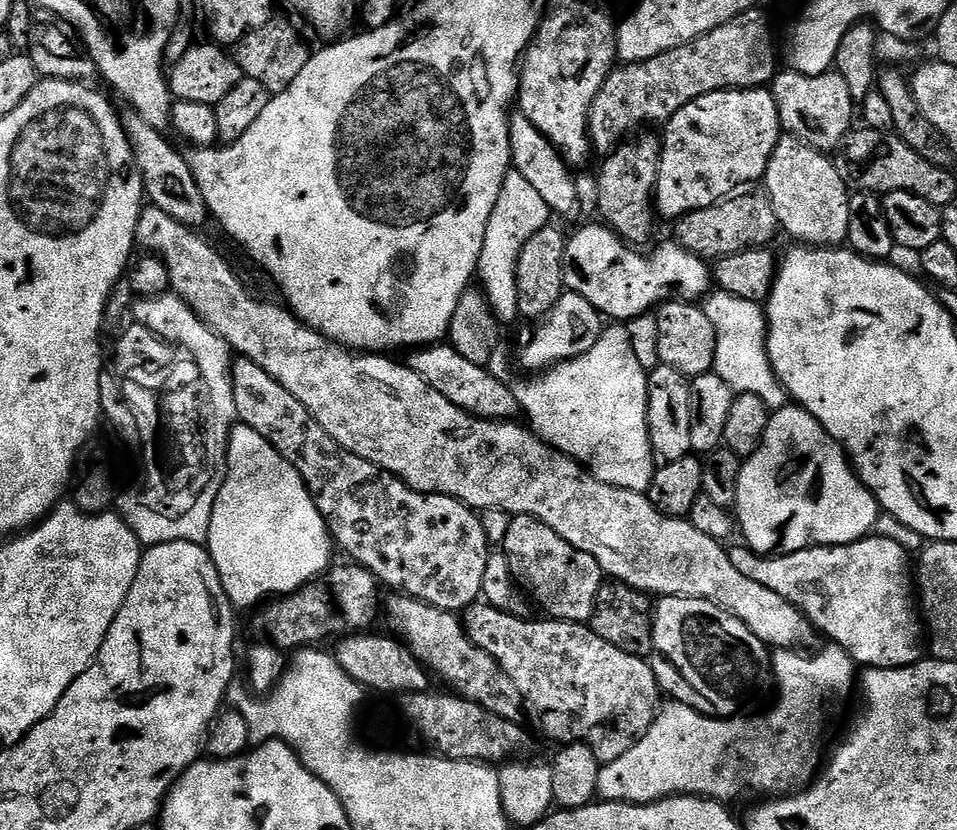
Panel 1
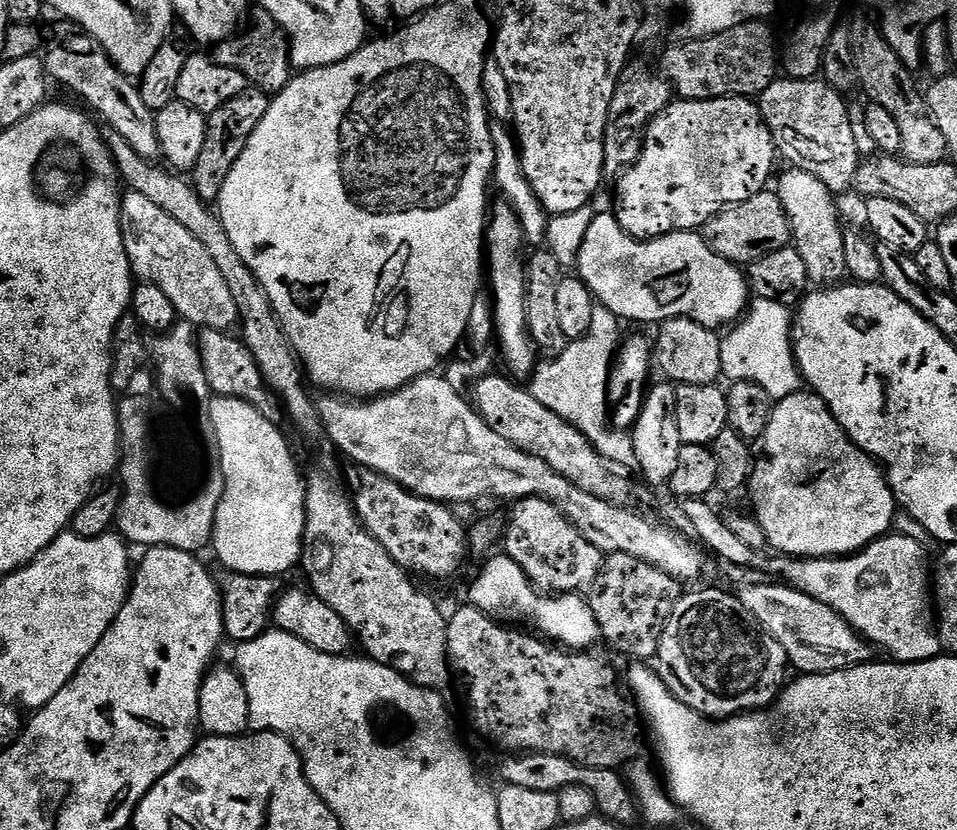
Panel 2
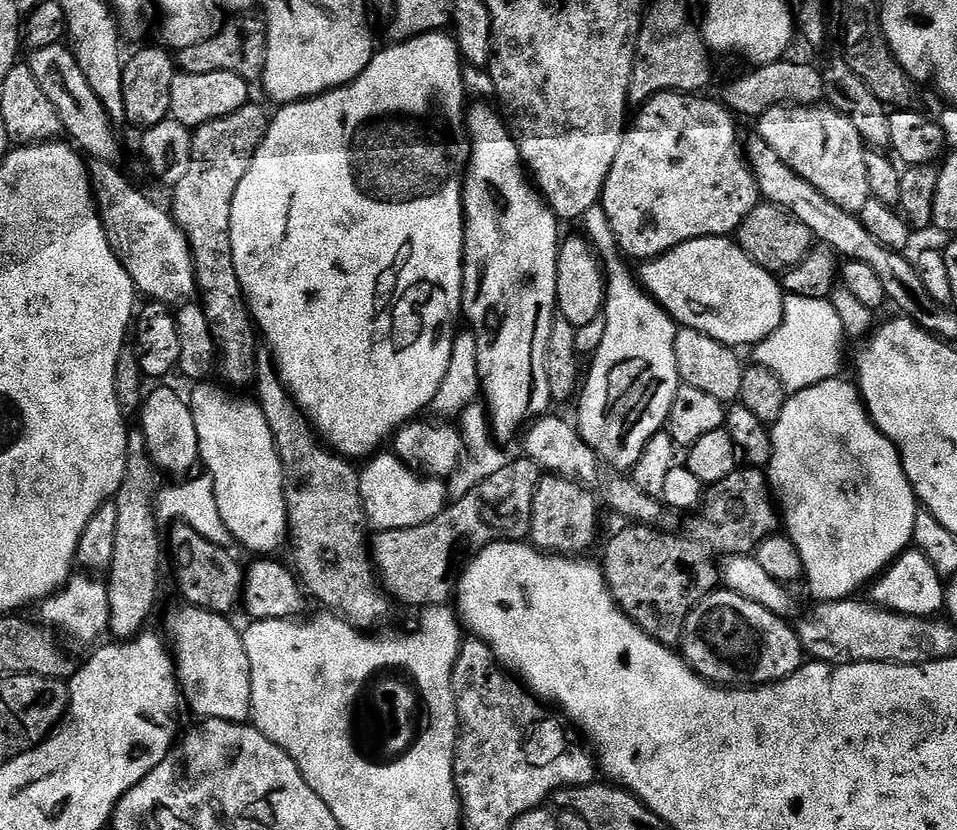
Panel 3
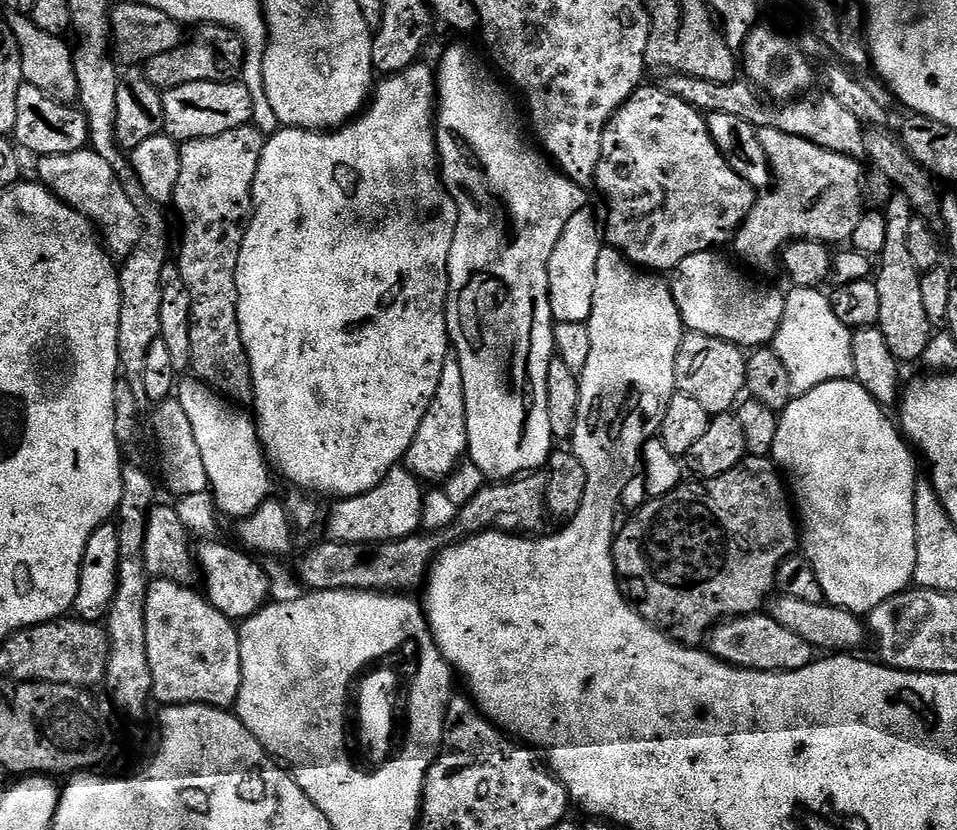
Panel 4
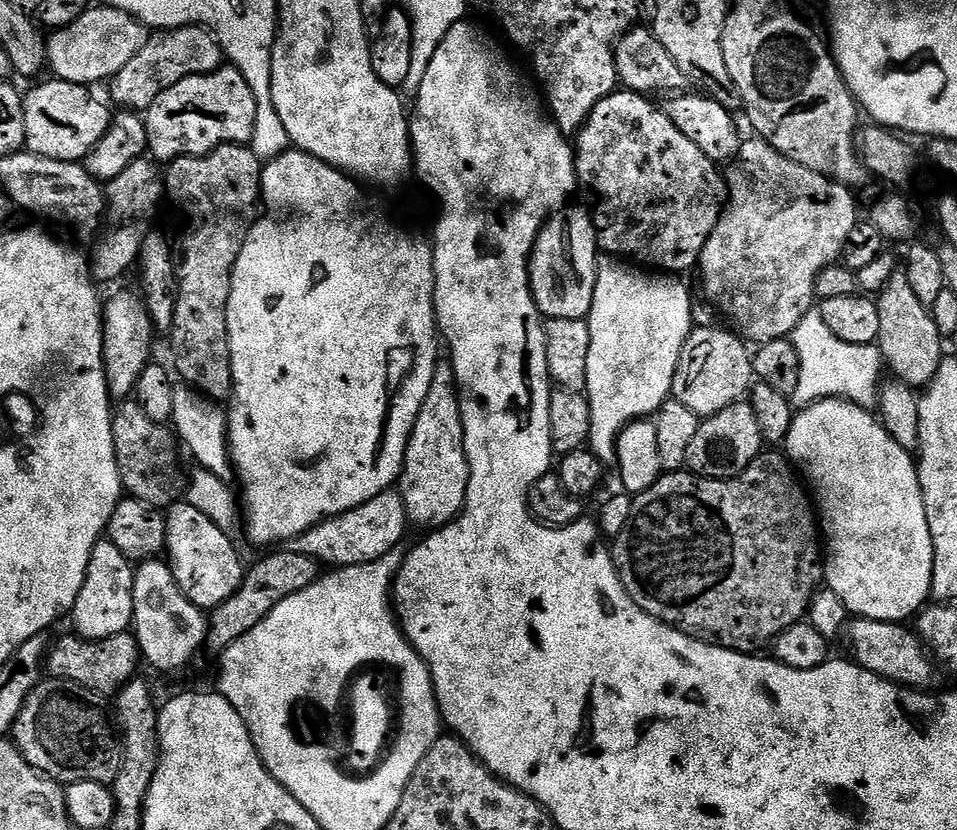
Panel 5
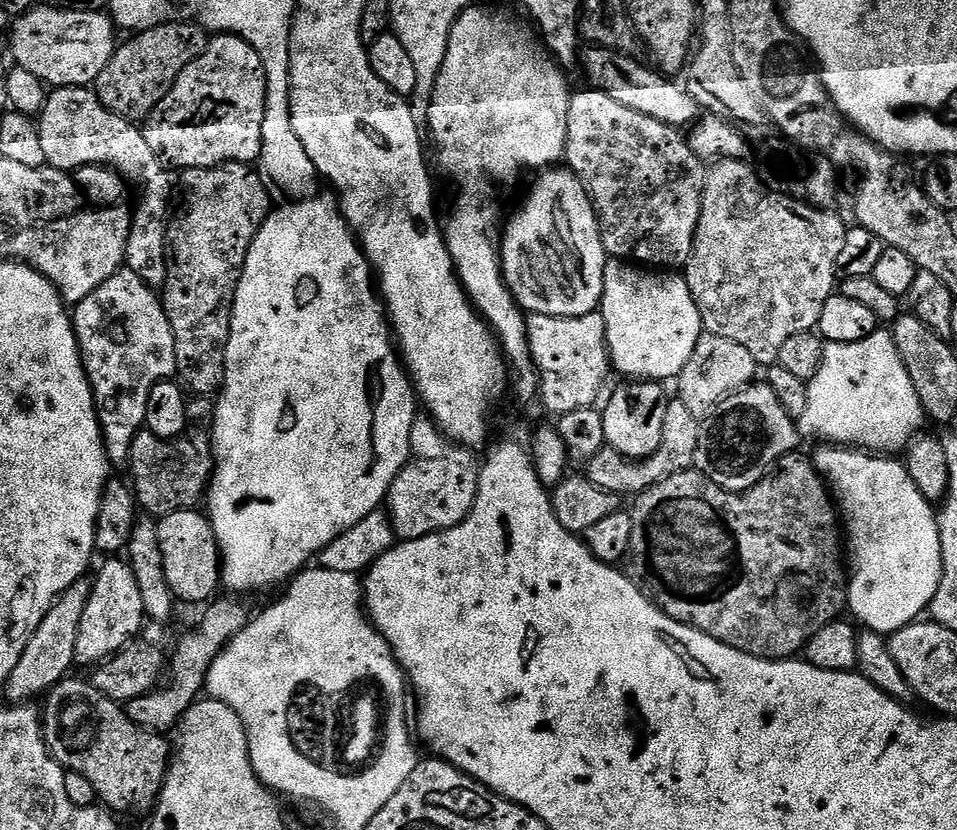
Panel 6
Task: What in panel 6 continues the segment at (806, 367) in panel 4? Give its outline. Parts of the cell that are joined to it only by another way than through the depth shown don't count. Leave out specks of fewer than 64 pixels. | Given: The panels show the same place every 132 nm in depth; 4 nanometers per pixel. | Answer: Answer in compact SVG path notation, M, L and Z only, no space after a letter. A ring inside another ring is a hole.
M877 330L870 338L862 338L862 342L849 344L825 343L822 366L814 379L807 381L808 397L806 410L798 418L798 427L805 437L813 436L816 442L827 442L832 446L851 446L857 450L867 450L873 454L896 454L896 451L907 449L908 441L921 431L920 423L925 423L924 407L918 402L918 394L914 390L914 382L910 382L910 374L906 374L906 366L902 366L902 358L898 358L898 350L892 341L892 333L888 330Z

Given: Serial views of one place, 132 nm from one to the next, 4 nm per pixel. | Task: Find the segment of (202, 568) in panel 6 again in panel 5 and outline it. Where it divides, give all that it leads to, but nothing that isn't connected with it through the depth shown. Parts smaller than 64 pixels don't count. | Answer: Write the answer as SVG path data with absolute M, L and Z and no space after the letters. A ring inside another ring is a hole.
M177 502L172 504L164 512L166 522L166 563L172 569L174 578L194 602L202 610L211 610L218 607L226 598L233 596L242 586L246 564L240 561L240 552L237 545L202 510L197 510L195 506L190 506L187 502Z

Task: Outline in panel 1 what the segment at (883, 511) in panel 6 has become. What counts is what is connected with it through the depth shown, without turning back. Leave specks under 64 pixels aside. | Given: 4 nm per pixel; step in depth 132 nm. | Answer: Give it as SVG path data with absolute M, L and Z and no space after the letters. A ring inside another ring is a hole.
M789 402L769 415L764 441L754 455L743 461L738 478L734 516L747 547L758 556L771 558L803 548L852 544L869 535L881 515L880 503L860 481L844 449L806 409Z

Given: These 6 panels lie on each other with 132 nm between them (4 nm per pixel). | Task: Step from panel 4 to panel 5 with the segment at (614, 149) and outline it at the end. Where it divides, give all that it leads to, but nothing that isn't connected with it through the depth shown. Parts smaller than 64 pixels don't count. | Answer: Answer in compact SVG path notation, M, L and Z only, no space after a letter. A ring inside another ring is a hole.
M617 90L610 93L588 116L588 120L580 127L580 131L574 140L574 151L576 154L576 179L581 185L584 184L596 196L601 196L600 205L594 211L594 223L596 225L596 243L601 253L613 257L623 258L628 262L635 262L640 266L647 266L652 270L659 270L664 274L684 274L687 268L695 269L700 263L700 255L714 230L718 226L718 218L724 212L728 199L728 186L726 176L723 171L670 122L670 118L665 114L663 107L659 103L653 102L649 97L642 96L638 92L627 90Z

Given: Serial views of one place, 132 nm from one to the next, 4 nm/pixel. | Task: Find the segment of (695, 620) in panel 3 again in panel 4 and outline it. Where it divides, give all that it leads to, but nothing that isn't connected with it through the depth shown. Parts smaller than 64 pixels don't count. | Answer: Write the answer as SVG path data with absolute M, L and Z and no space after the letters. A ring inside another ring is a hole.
M768 614L738 616L734 620L723 621L711 629L711 640L710 651L717 660L733 664L735 668L749 668L755 672L793 672L802 670L814 659L814 649L806 642L806 638L800 638L798 634L794 634L794 630L786 630L786 626L782 626Z

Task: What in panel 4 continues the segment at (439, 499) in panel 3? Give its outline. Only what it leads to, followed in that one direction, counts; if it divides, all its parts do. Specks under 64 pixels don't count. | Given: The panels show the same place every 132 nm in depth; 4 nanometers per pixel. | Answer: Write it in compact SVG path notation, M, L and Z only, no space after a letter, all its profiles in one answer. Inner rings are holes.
M397 466L390 470L390 474L386 474L386 478L382 478L382 482L378 482L378 486L374 486L374 490L370 490L366 494L361 496L345 496L337 499L336 504L332 509L327 509L326 520L328 516L328 533L326 533L327 539L337 540L343 544L385 544L391 540L405 540L407 536L417 535L421 531L420 523L422 522L422 502L424 501L425 489L422 487L421 481L416 479L416 475L408 471L407 467Z

